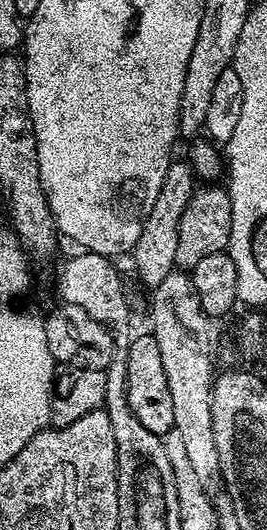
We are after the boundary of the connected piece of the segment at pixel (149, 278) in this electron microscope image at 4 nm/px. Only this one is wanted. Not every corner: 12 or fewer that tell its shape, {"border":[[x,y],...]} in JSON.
{"border":[[171,161],[132,251],[138,278],[158,286],[176,270],[180,216],[196,175]]}

